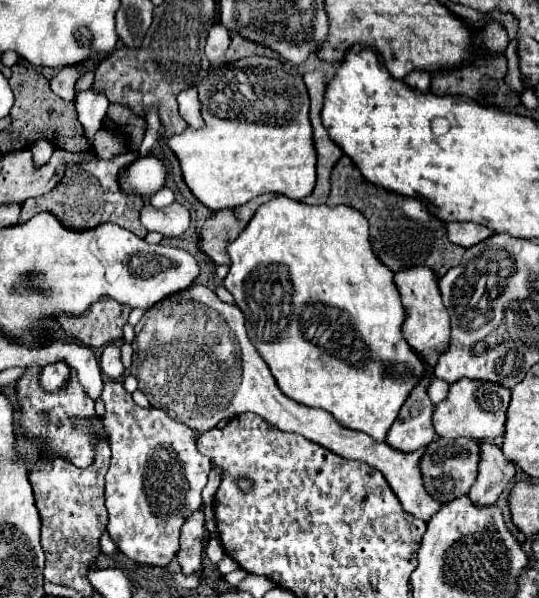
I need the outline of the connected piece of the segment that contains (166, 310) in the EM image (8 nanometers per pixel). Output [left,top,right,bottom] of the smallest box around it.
[130,283,440,521]

